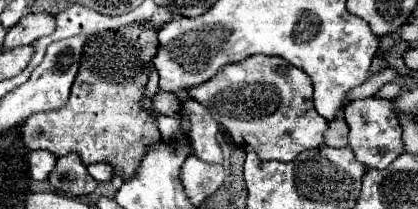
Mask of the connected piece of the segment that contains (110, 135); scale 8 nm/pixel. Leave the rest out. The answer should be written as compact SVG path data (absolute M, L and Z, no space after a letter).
M130 23L130 25L118 27L114 31L104 31L104 35L92 35L84 45L80 73L76 75L68 103L56 111L36 113L30 119L26 119L22 125L24 145L32 151L48 149L56 157L68 155L68 153L78 153L86 167L92 163L108 163L124 179L130 179L132 173L138 169L140 157L146 153L146 147L160 141L160 131L158 131L156 119L152 115L148 115L140 105L144 87L146 87L150 71L152 71L152 57L158 51L156 33L158 33L156 27L146 27L142 23Z

